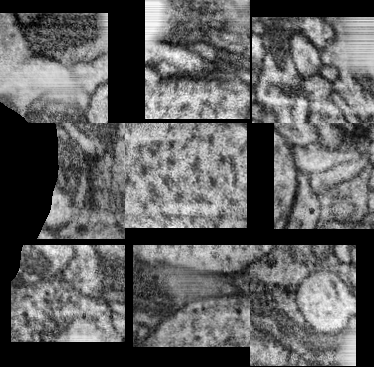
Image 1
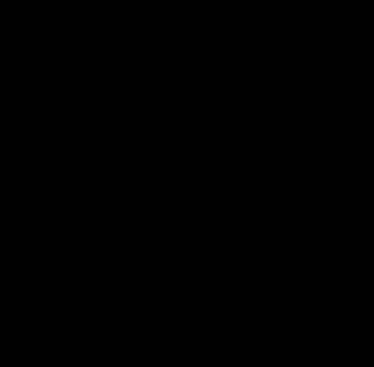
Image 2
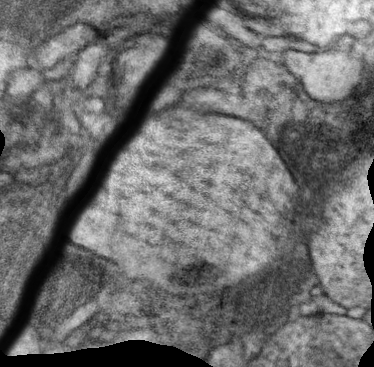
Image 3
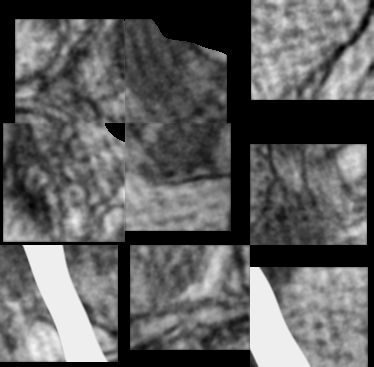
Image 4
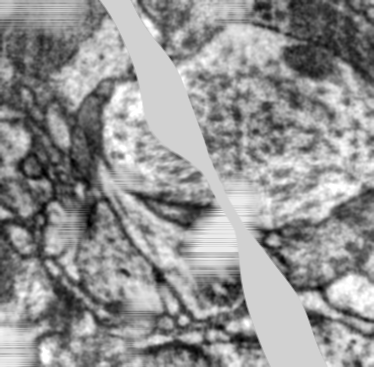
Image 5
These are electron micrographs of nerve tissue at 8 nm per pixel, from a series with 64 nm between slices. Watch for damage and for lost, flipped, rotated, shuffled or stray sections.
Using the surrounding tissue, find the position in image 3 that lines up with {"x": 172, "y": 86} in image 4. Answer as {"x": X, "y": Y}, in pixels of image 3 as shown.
{"x": 15, "y": 230}

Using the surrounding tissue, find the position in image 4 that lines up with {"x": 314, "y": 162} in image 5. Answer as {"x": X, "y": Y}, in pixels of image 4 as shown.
{"x": 348, "y": 344}

